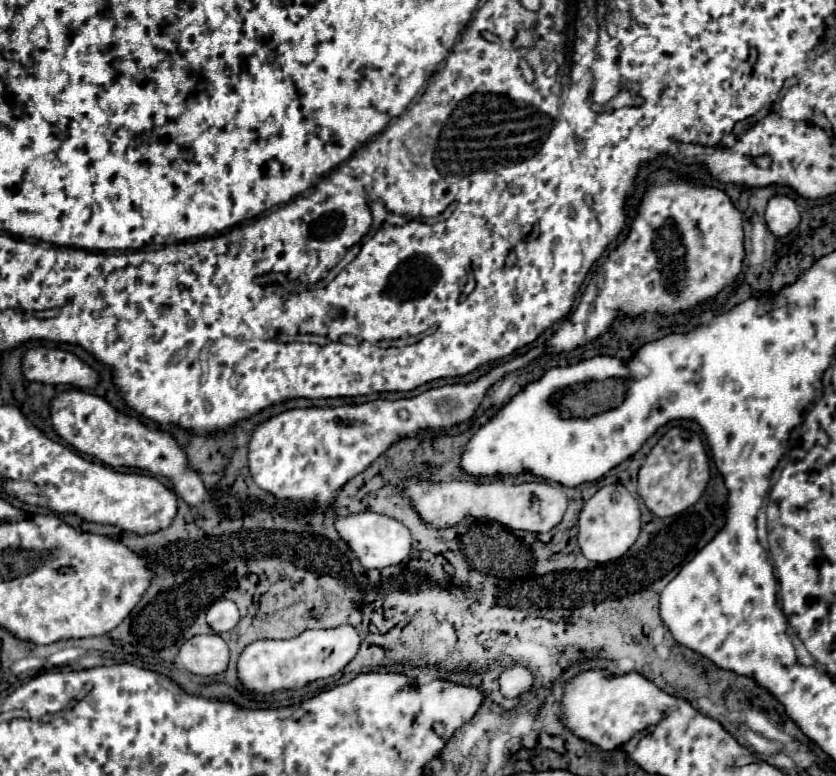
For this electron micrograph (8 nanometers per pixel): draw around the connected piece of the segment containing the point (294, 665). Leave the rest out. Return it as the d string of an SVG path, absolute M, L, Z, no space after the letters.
M352 624L326 630L306 630L290 640L259 640L244 648L238 660L238 676L250 692L270 694L286 688L302 688L308 682L340 672L356 656L358 646L360 634Z

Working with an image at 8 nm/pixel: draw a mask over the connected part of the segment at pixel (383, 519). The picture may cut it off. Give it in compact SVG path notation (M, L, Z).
M362 512L362 514L348 514L334 520L334 528L338 536L352 548L364 568L386 568L392 564L400 564L410 552L410 532L408 528L388 516Z

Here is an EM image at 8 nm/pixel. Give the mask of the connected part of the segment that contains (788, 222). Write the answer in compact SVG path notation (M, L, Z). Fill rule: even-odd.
M786 196L772 198L766 208L766 224L768 224L768 230L778 238L794 232L800 224L800 212L794 200Z

